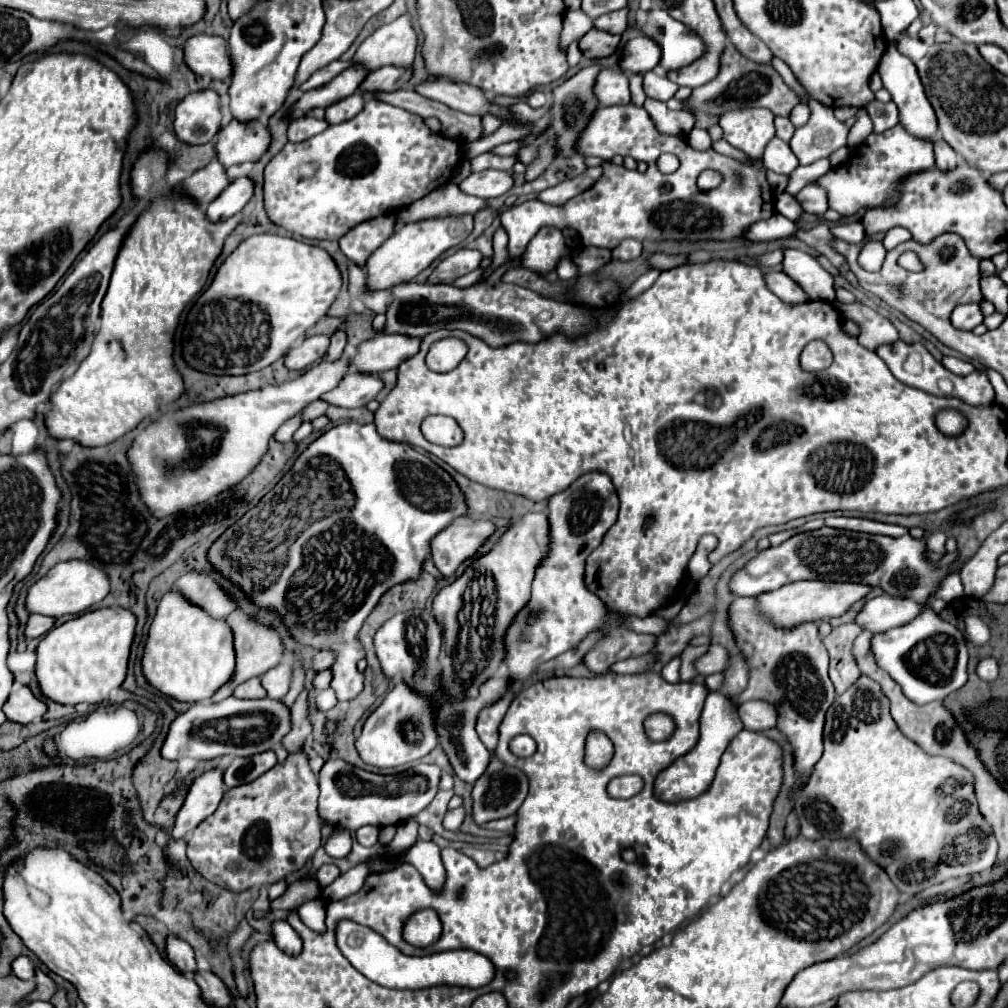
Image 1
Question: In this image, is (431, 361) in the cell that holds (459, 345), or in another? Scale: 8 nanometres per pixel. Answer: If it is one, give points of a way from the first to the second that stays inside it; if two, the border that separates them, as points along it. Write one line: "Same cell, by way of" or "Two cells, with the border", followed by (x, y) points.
Same cell, by way of (441, 352)

